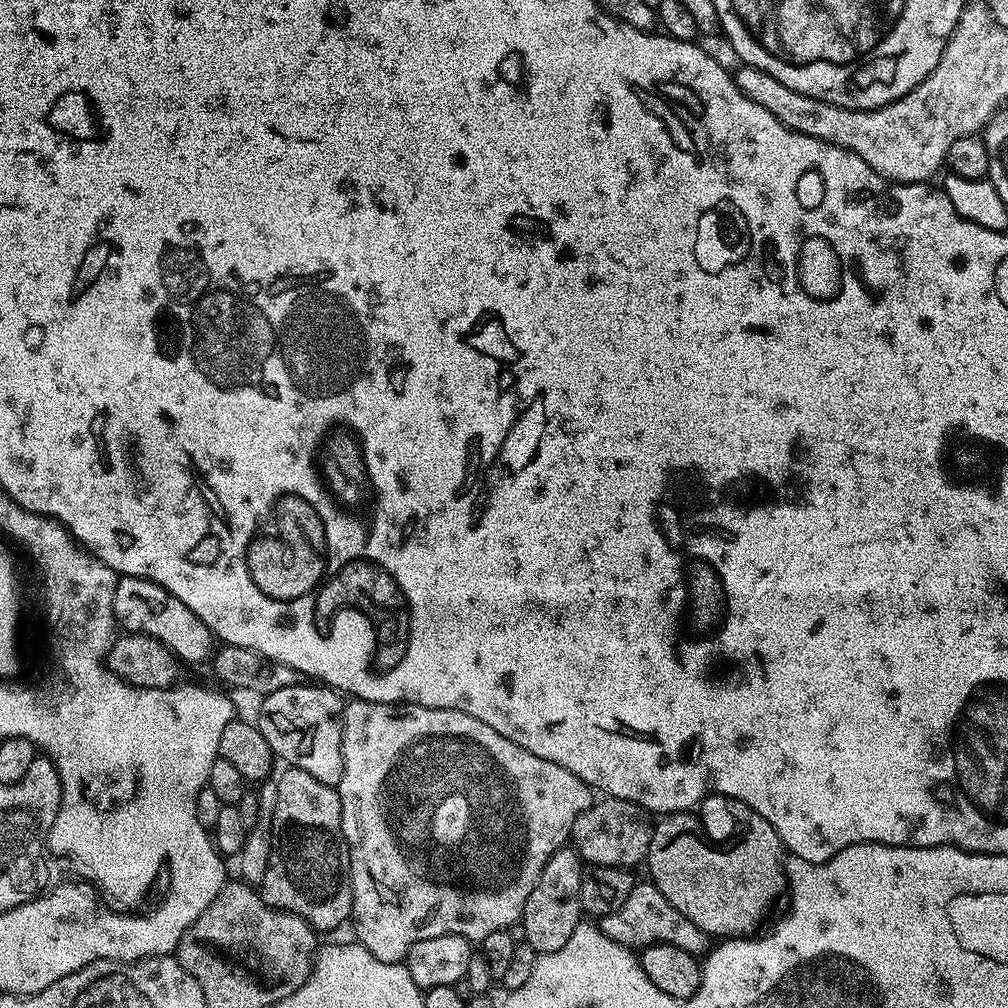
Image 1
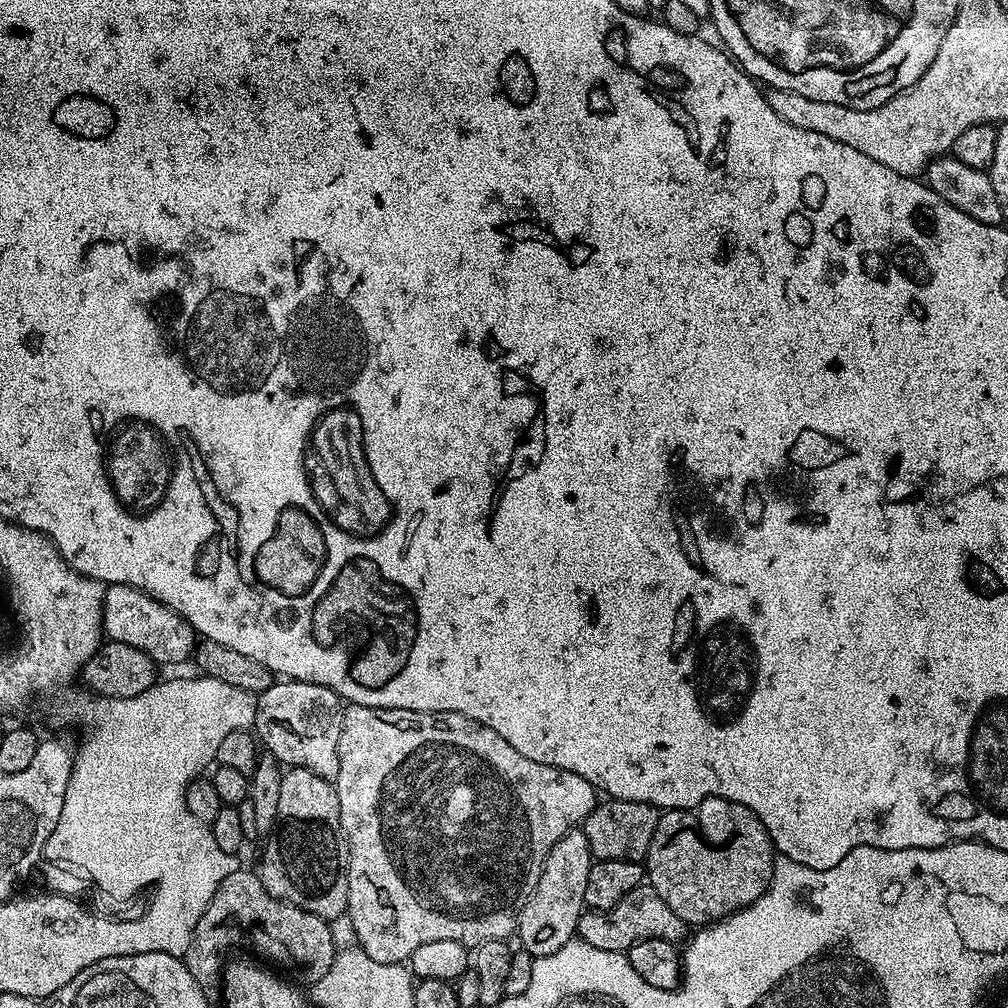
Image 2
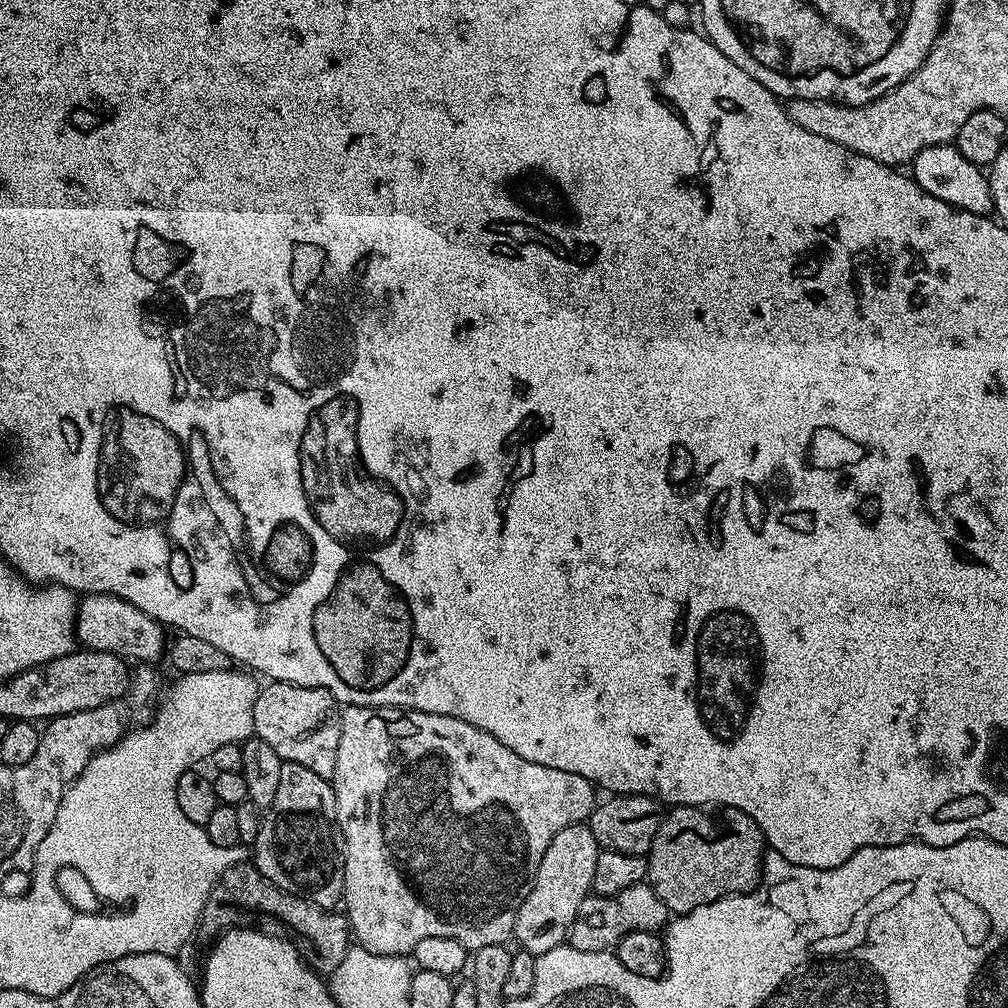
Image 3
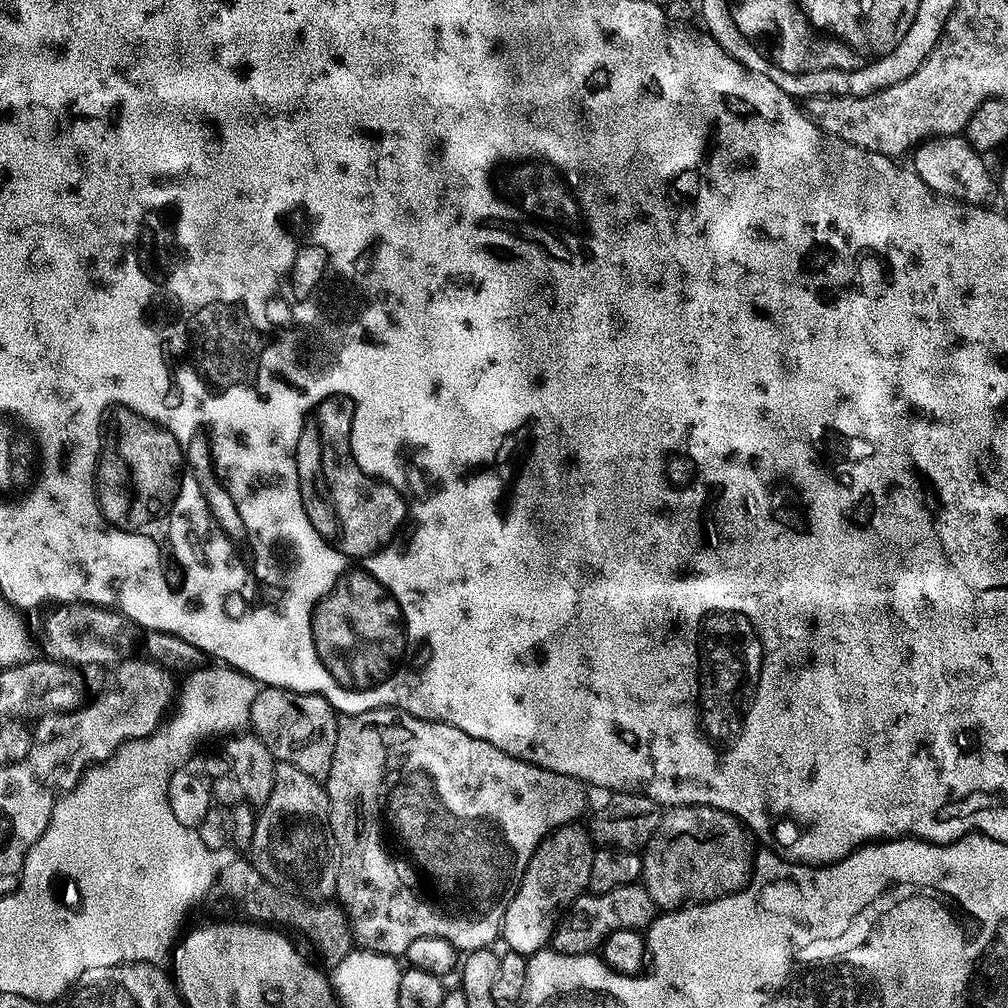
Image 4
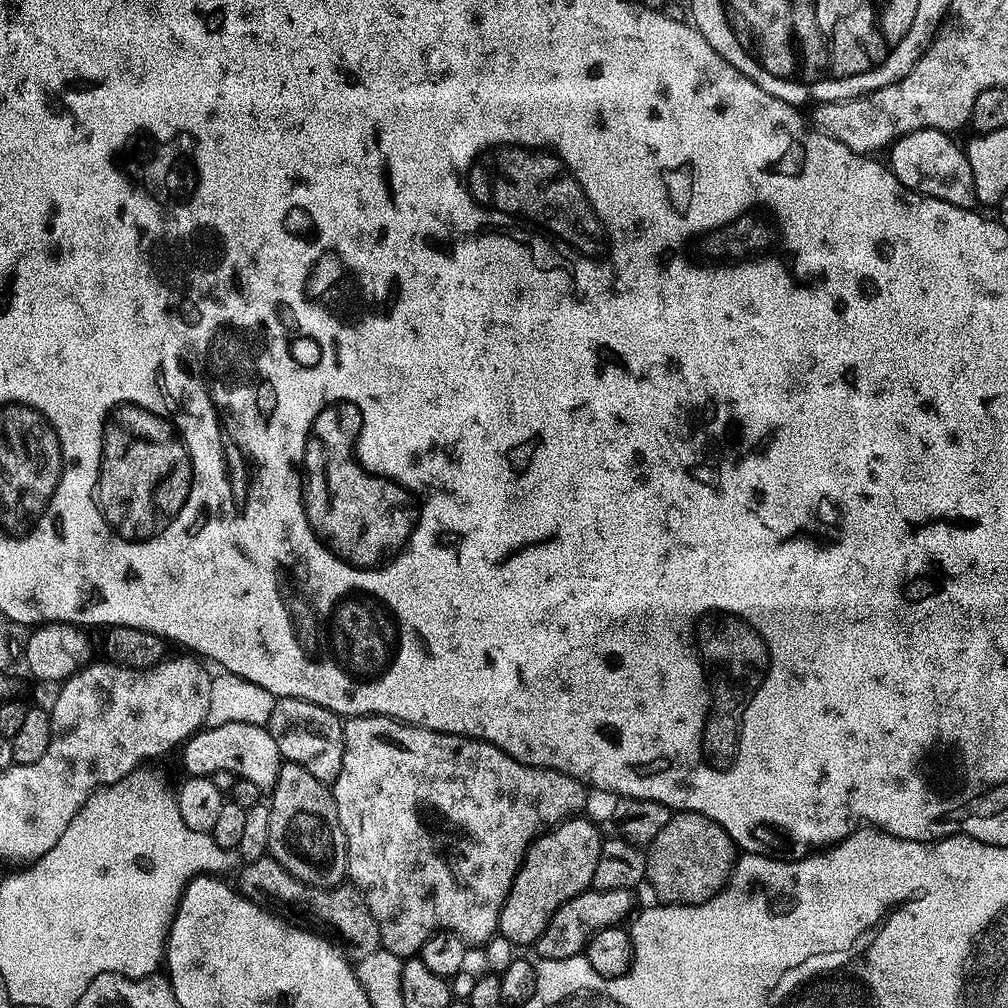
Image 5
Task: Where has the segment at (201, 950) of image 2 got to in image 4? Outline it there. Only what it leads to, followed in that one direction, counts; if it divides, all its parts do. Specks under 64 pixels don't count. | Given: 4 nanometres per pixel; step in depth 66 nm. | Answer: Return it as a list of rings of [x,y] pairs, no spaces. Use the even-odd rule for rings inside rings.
[[[237,858],[222,870],[218,881],[219,890],[226,899],[233,900],[245,912],[241,913],[249,921],[263,922],[268,926],[283,926],[285,929],[297,928],[298,931],[305,932],[309,942],[316,944],[317,950],[329,960],[329,965],[336,965],[354,950],[352,925],[350,918],[342,918],[342,913],[345,912],[343,907],[334,910],[334,902],[313,902],[303,895],[285,890],[277,881],[262,875],[251,859]]]

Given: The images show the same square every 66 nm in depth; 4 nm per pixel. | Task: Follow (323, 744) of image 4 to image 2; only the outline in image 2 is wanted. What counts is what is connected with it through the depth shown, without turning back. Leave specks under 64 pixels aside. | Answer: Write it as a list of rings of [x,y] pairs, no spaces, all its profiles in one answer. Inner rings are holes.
[[[281,679],[273,682],[265,692],[256,697],[255,735],[259,743],[264,744],[269,753],[280,761],[281,765],[293,768],[305,768],[318,774],[323,780],[335,781],[338,774],[338,738],[340,737],[340,717],[342,701],[334,690],[321,684],[311,684],[305,680]]]

